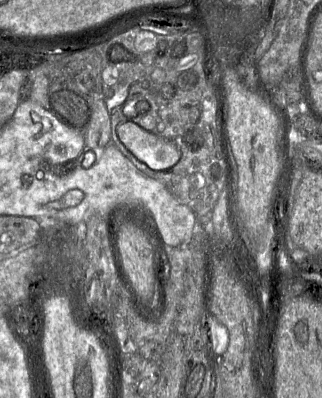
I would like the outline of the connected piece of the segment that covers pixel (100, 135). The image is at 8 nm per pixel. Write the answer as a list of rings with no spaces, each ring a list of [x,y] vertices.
[[[96,97],[93,112],[85,132],[85,142],[91,148],[104,148],[112,142],[110,113],[103,97]]]

